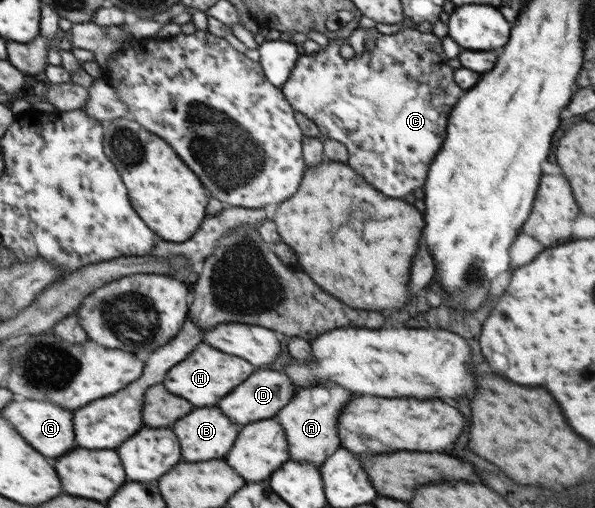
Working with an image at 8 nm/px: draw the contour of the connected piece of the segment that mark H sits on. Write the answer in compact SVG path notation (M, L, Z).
M199 343L197 349L181 363L177 363L163 379L163 385L169 389L169 393L179 395L193 403L195 407L211 407L215 405L221 397L231 393L241 381L245 381L253 373L253 365L239 357L225 355L205 343Z

